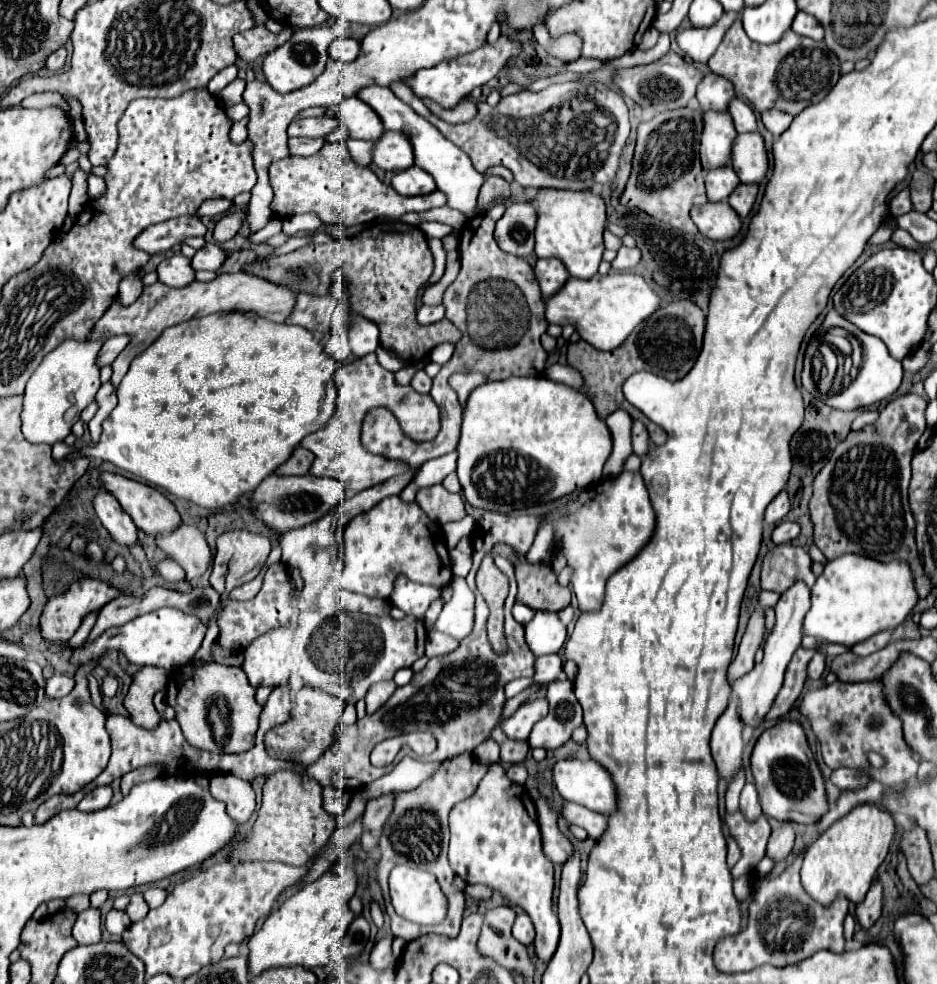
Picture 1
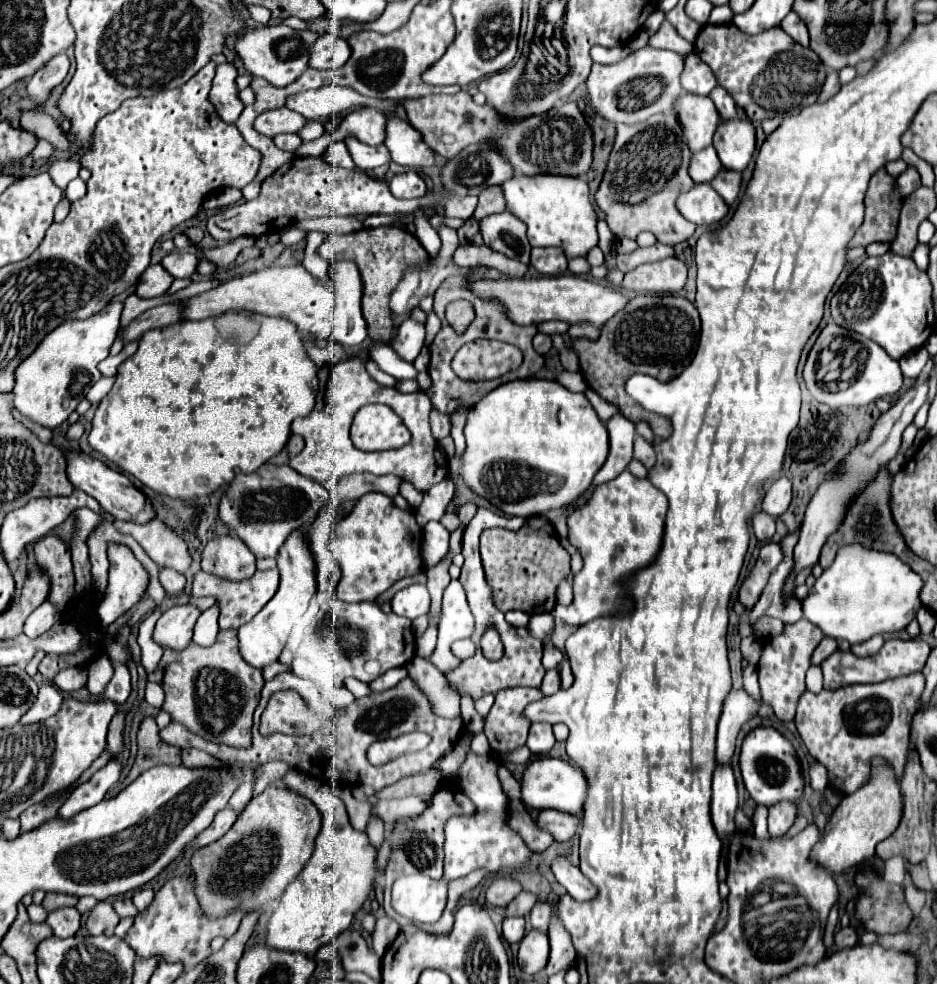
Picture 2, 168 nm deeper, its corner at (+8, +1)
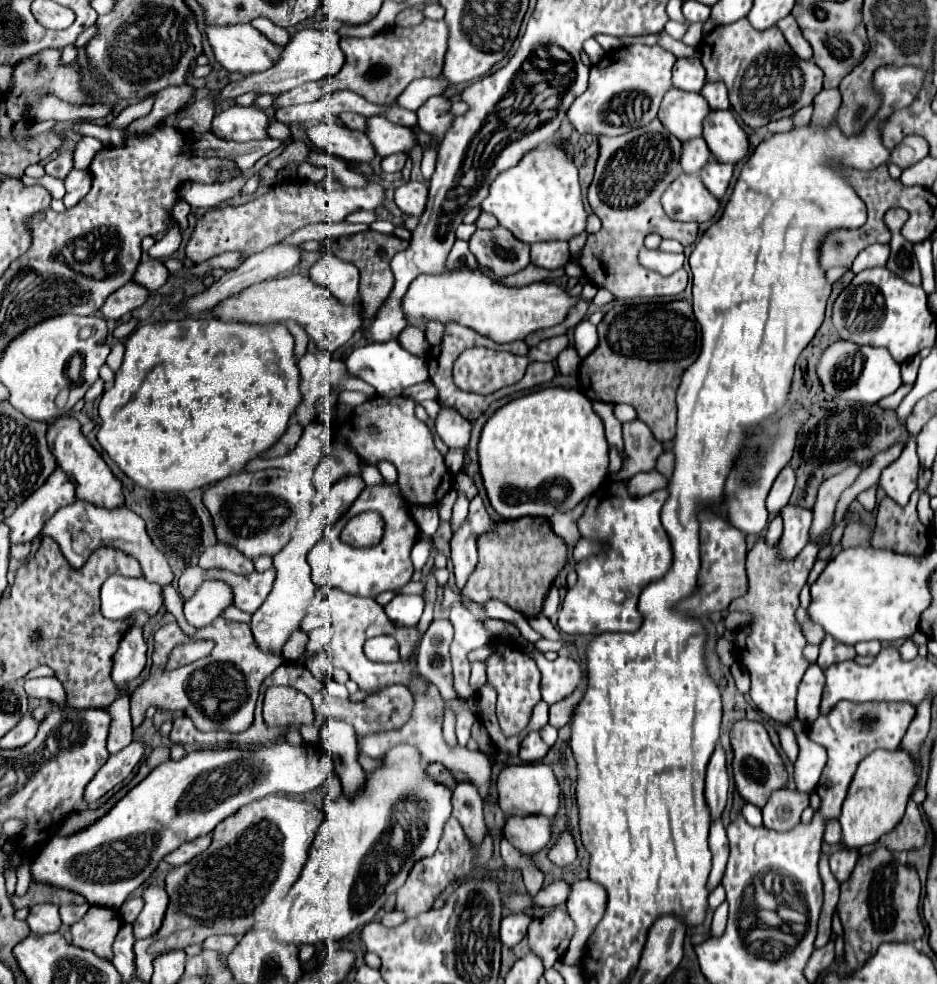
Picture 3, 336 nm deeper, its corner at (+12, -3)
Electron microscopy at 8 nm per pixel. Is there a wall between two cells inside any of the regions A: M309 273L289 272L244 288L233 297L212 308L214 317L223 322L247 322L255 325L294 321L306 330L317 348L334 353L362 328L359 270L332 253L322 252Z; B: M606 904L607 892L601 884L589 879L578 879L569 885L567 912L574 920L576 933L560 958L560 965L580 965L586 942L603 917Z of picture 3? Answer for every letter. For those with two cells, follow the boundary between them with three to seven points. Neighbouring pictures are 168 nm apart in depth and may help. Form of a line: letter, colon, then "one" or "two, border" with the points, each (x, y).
A: two, border (309, 274), (312, 280), (323, 285), (343, 305), (358, 305)
B: one

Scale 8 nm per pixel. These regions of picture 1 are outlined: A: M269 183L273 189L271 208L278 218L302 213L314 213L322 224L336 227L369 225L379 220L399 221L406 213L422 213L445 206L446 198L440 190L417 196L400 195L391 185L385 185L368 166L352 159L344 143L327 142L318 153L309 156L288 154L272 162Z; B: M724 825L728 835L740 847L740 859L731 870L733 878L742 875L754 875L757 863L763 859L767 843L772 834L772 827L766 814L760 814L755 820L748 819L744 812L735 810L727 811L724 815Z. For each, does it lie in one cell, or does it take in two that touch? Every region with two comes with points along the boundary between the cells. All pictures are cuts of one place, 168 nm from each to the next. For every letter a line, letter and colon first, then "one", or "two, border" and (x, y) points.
A: one
B: one

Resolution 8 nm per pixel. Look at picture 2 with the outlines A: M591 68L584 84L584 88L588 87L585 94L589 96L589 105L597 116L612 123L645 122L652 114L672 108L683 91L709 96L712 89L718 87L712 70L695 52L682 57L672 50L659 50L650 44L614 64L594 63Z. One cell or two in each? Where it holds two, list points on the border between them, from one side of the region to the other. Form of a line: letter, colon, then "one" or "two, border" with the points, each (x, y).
A: two, border (685, 57), (680, 74), (680, 85), (683, 90)

